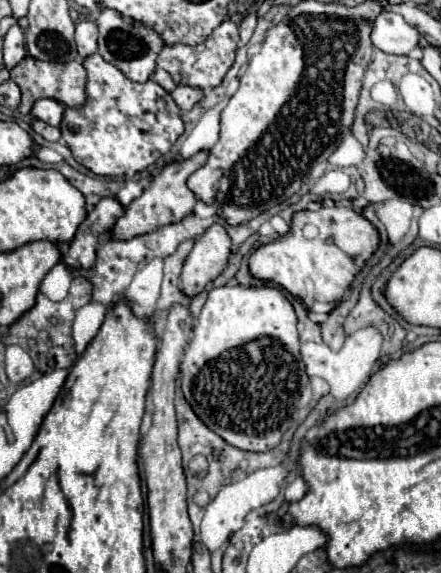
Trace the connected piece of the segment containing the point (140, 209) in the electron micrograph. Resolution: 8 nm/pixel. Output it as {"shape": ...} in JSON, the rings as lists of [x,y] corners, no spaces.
{"shape":[[[202,150],[198,154],[194,154],[192,158],[184,160],[184,162],[172,162],[168,164],[152,182],[150,186],[142,192],[140,198],[132,200],[126,208],[124,208],[124,214],[116,220],[114,228],[108,232],[112,240],[130,240],[134,236],[140,236],[140,234],[148,234],[160,226],[166,226],[166,224],[172,224],[172,222],[178,222],[182,220],[184,216],[188,216],[196,204],[196,198],[194,194],[188,190],[186,186],[186,178],[196,172],[208,158],[208,152]]]}

